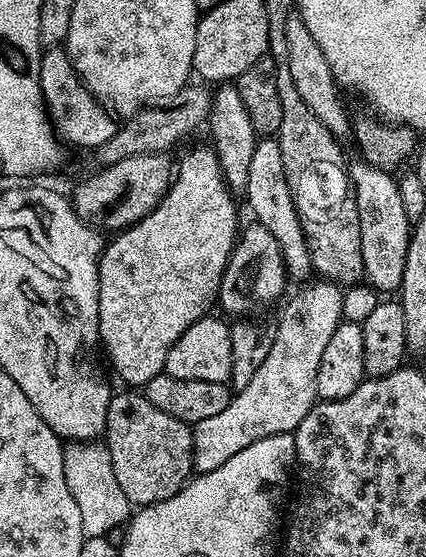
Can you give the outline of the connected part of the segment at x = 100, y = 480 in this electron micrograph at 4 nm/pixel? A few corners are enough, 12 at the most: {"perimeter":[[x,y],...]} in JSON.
{"perimeter":[[67,441],[64,480],[86,538],[131,517],[97,441]]}

